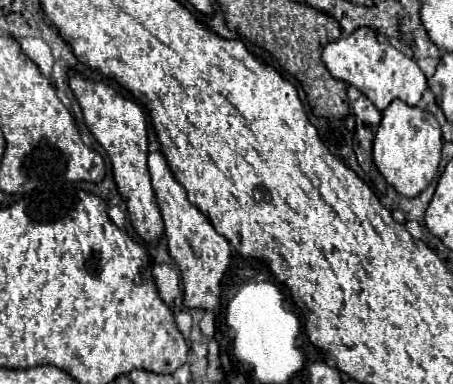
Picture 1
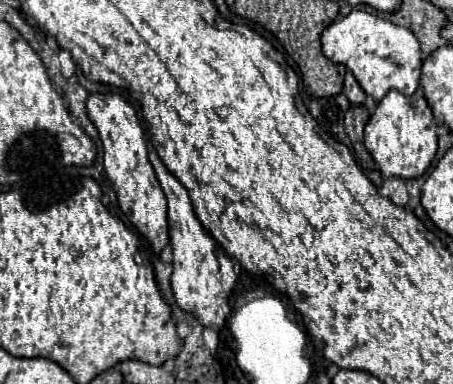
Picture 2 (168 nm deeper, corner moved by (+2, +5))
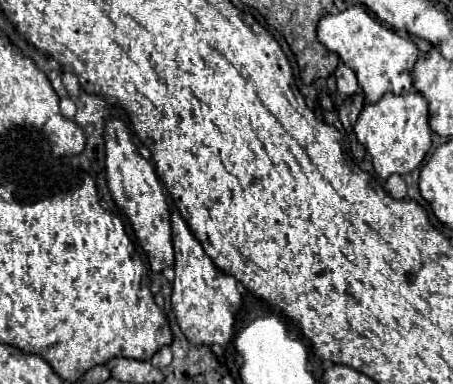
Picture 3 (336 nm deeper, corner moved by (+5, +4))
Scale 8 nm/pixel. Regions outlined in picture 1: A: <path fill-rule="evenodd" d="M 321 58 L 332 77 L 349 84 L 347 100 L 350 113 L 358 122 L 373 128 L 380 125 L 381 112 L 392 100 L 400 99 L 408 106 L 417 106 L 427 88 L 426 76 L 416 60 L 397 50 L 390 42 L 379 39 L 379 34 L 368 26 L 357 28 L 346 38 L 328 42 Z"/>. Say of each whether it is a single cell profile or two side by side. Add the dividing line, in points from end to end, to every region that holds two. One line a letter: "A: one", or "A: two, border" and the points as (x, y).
A: two, border (349, 86), (353, 85), (380, 113)

